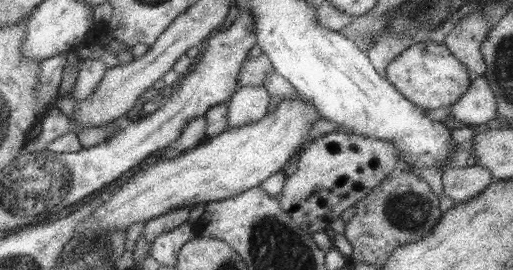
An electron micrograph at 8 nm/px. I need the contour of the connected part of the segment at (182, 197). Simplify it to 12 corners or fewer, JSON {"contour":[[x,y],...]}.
{"contour":[[281,100],[127,181],[75,233],[126,230],[257,187],[319,112]]}

